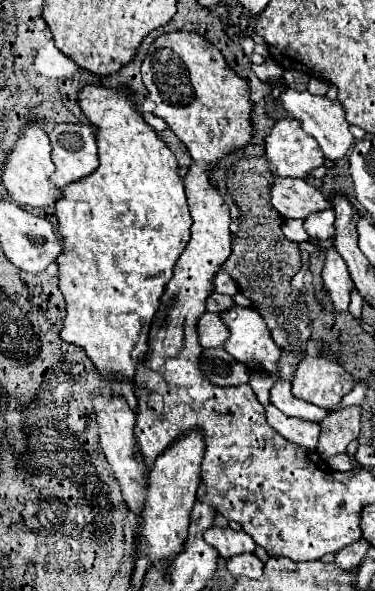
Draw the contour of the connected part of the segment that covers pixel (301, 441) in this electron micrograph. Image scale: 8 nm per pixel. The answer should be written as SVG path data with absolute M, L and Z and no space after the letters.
M265 404L265 416L267 416L267 424L271 428L275 428L283 438L287 438L293 444L299 444L303 448L311 448L311 450L317 448L317 440L319 440L317 422L287 416L273 404Z

